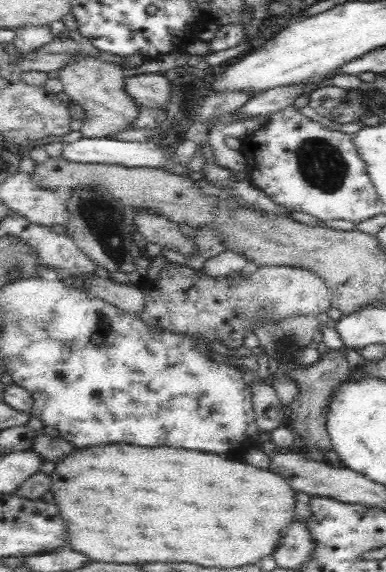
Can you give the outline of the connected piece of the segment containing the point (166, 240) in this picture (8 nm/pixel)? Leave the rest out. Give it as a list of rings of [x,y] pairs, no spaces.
[[[150,210],[136,211],[135,223],[138,233],[148,245],[166,245],[180,250],[186,257],[192,253],[191,243],[186,233],[180,233],[177,225],[164,214],[154,214]]]

